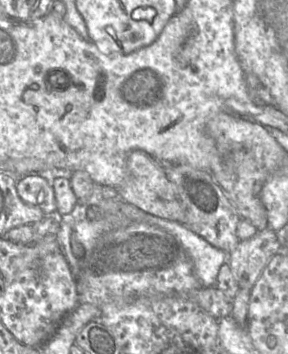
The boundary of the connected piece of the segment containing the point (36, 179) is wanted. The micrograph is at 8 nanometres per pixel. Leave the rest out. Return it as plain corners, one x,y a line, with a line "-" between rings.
28,174
17,178
16,189
25,203
37,206
46,216
56,215
54,189
49,174

